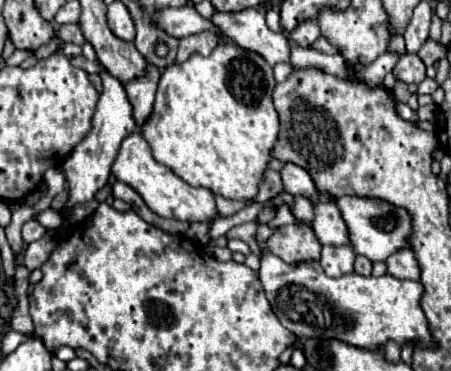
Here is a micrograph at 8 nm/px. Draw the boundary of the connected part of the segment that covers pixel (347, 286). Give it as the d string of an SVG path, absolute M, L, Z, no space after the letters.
M262 251L260 257L260 271L258 279L266 291L266 297L276 311L280 323L290 329L296 337L316 337L318 331L306 323L306 321L290 321L280 309L276 307L276 291L288 285L304 285L308 291L314 291L318 295L324 295L326 301L346 319L346 343L362 347L362 349L380 349L388 339L394 339L396 343L420 343L422 347L432 345L432 335L428 331L426 317L420 309L420 297L422 297L422 285L420 281L408 281L408 279L396 279L392 275L382 275L382 277L364 277L358 273L342 275L338 279L324 275L322 267L318 261L304 261L296 265L288 265L270 251Z

